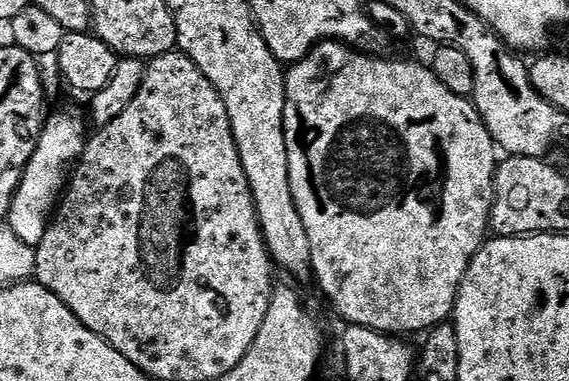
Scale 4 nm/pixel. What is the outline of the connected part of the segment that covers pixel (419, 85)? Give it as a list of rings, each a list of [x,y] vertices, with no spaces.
[[[326,41],[317,44],[297,63],[292,64],[285,73],[285,112],[283,113],[283,125],[285,126],[285,144],[287,145],[287,165],[291,177],[291,197],[295,197],[295,209],[299,209],[299,217],[303,217],[303,225],[307,229],[307,241],[311,241],[311,261],[309,266],[312,274],[317,274],[317,283],[325,287],[325,295],[337,306],[337,311],[346,320],[346,324],[354,327],[366,327],[372,331],[383,331],[394,337],[408,336],[408,331],[428,332],[430,329],[446,322],[453,314],[453,307],[457,303],[457,294],[461,288],[463,277],[471,265],[471,261],[477,255],[477,250],[487,241],[489,226],[489,211],[493,207],[493,178],[497,176],[499,162],[499,148],[494,143],[491,133],[487,133],[487,125],[483,125],[483,117],[477,111],[472,98],[456,95],[435,77],[435,73],[428,66],[420,67],[409,59],[380,59],[377,55],[364,55],[361,49],[354,49],[344,41]]]

